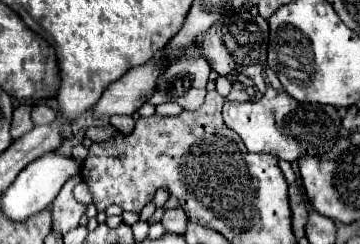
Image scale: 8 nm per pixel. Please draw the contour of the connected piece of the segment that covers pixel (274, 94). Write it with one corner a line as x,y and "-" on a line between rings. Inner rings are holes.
267,83
267,91
259,101
253,101
253,103
249,101
249,103
239,103
239,105
225,105
223,107
223,119
225,119
227,127
231,127
243,139
249,153
271,153
271,155
275,155
279,159
285,159
285,161
293,163
303,153
307,153
307,149
303,149
301,143
293,135
285,133
281,129
281,123
297,107
299,107
299,103
289,93
275,91
271,87
271,83

